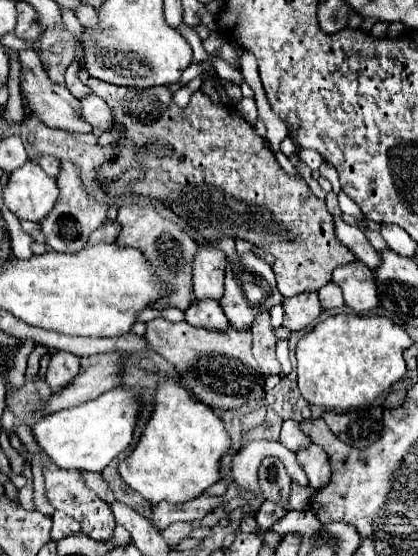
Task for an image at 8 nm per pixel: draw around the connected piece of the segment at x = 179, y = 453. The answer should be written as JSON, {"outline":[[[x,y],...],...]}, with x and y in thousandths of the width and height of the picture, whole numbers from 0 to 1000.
{"outline":[[[388,685],[373,707],[368,743],[325,808],[287,833],[292,862],[349,901],[431,908],[478,894],[502,872],[526,865],[526,826],[550,811],[550,786],[522,743],[455,714],[421,685]]]}

